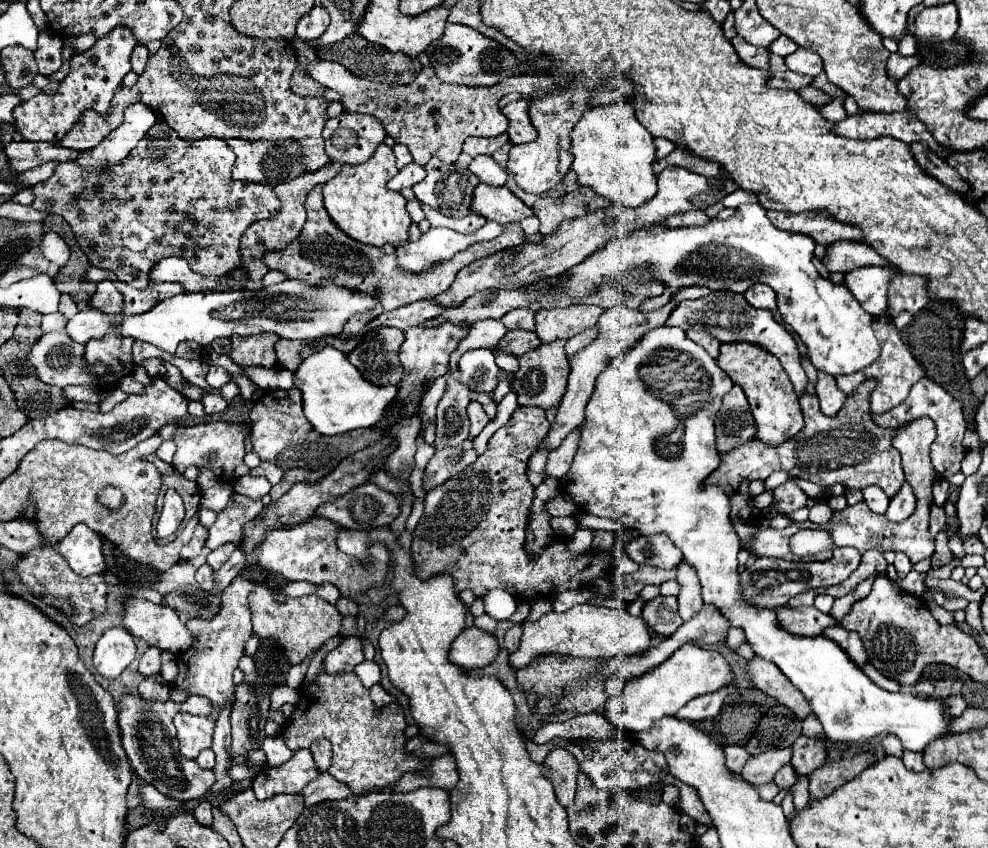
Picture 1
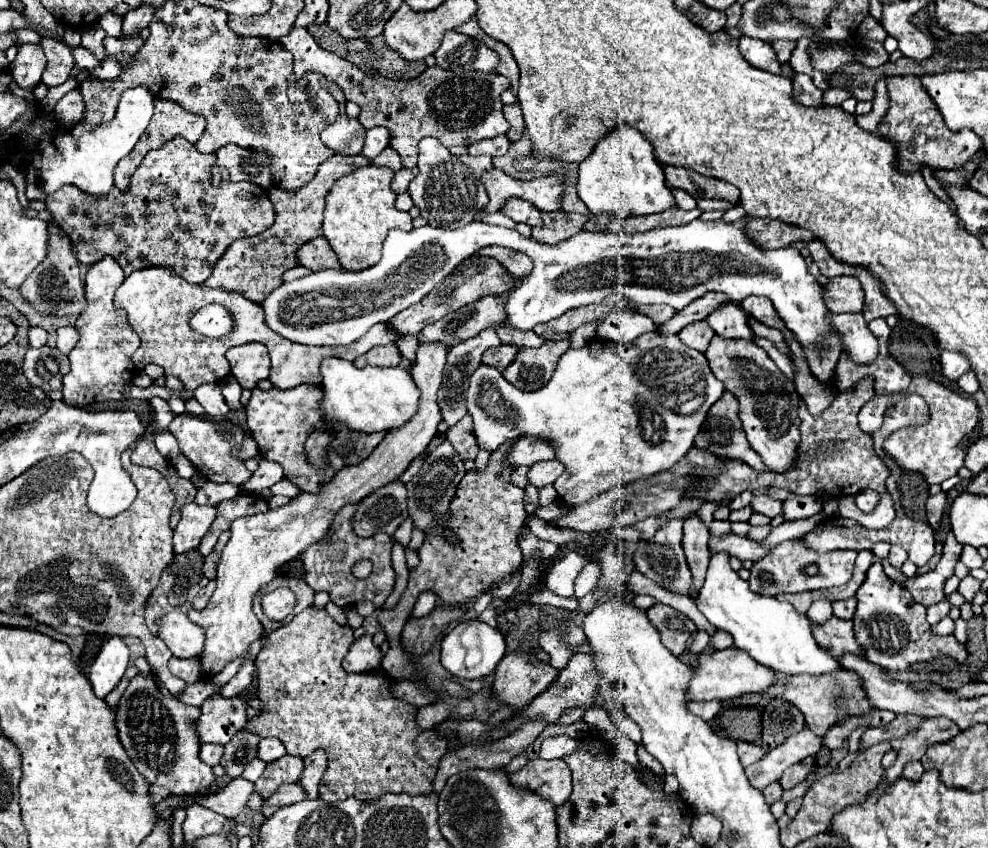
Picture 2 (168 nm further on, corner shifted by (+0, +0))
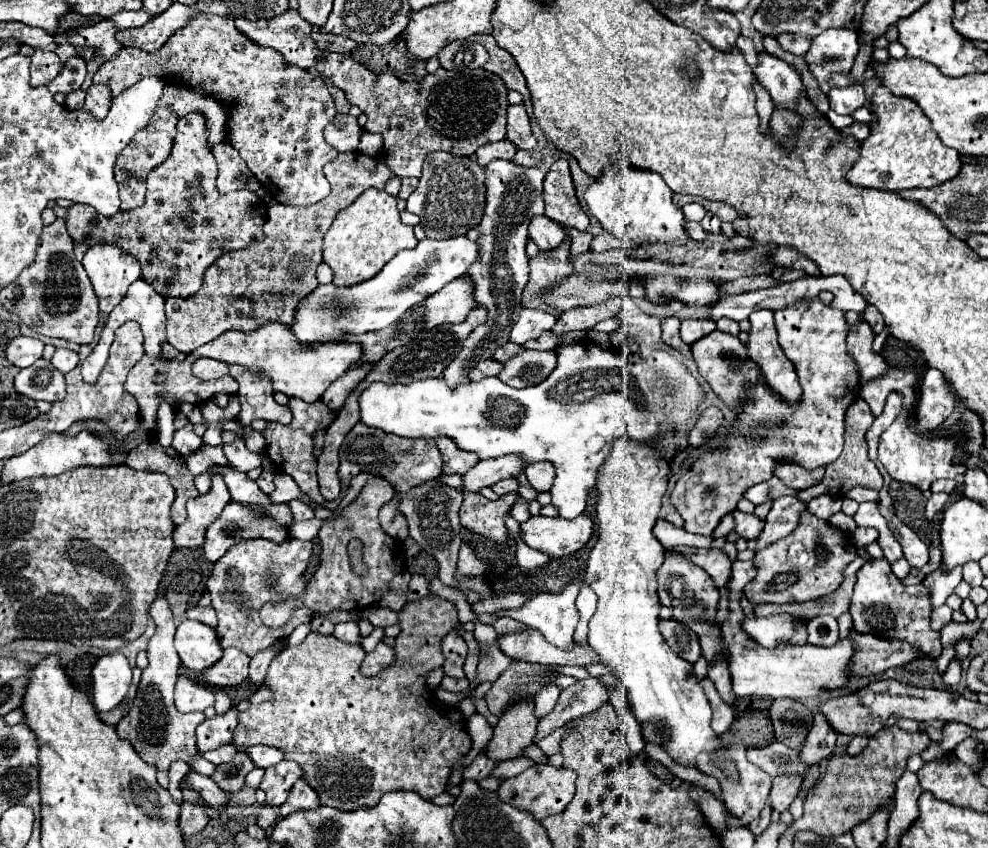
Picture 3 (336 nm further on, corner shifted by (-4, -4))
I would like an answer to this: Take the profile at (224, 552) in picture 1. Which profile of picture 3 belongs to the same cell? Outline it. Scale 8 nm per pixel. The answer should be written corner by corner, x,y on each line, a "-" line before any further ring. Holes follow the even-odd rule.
257,539
257,541
237,543
235,547
231,547
225,553
225,557
221,557
215,563
213,575
207,581
207,589
213,599
213,609
217,611
219,623
215,629
217,629
217,639
223,649
237,647
243,653
247,653
249,657
255,657
257,651
269,647
275,641
287,639
295,627
311,621
313,613
307,607
299,607
293,613
293,617
289,619
289,623
285,623
283,627
277,627
277,629
263,625
263,621
259,617
261,607
273,599
271,589
265,585
265,573
267,571
277,573
281,591
285,591
289,597
301,597
307,589
305,571
309,565
309,557
311,557
311,541
287,539
285,543
275,545
271,541

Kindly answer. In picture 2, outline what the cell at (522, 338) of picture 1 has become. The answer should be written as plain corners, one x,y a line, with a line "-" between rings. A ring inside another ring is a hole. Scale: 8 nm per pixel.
499,345
499,347
491,347
483,353
483,363
485,365
493,365
497,369
505,369
509,363
513,363
515,355
517,355
519,347
517,345

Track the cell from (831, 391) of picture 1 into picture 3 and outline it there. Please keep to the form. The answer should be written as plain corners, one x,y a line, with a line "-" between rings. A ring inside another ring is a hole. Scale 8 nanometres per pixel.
757,311
749,315
751,321
751,331
749,331
749,341
747,341
747,357
763,371
763,375
767,377
767,383
781,393
781,397
785,397
787,401
793,401
797,405
797,401
801,401
801,387
797,381
797,373
793,369
793,363
785,357
779,341
777,341
777,331
773,325
773,311

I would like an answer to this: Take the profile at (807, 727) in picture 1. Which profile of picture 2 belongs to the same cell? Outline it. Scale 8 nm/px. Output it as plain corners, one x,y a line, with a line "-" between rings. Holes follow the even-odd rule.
851,717
849,721
845,721
845,725
837,725
837,727
833,725
833,727
821,737
823,747
827,747
827,749
839,749
839,747
845,743
845,739
851,735
851,731
857,729
857,727
861,727
861,725
865,725
863,717

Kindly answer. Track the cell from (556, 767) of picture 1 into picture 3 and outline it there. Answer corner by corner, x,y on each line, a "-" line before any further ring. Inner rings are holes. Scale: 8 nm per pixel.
533,765
525,769
521,775
505,779
497,793
501,801
509,803
515,809
527,811
537,821
541,821
547,815
561,813
571,803
575,795
575,779
577,779
577,773
573,773
571,769
553,769
551,765

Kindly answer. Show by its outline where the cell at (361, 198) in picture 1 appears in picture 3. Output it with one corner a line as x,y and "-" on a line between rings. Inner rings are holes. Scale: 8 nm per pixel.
367,189
349,209
343,209
335,217
325,235
323,261
335,273
333,285
349,287
371,279
383,269
387,261
395,257
395,253
399,253
401,249
413,249
415,245
417,239
413,235
413,227
401,223
395,197
377,189

